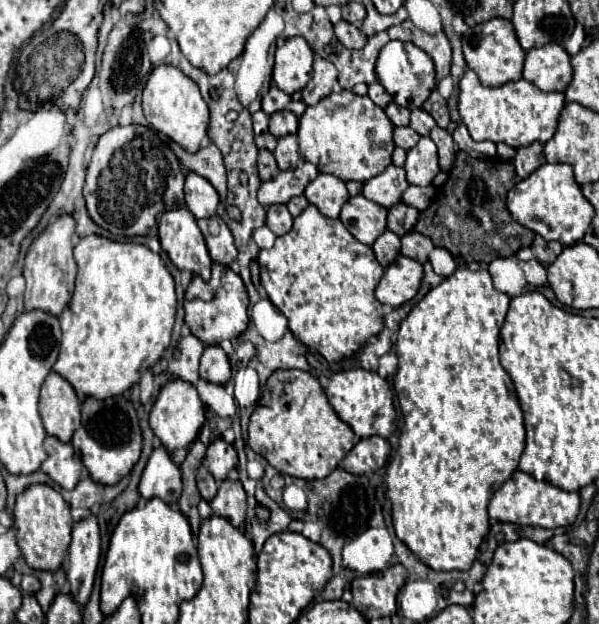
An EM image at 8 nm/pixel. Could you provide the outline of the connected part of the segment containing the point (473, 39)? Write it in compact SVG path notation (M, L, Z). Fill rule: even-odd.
M492 18L488 22L476 24L474 28L468 28L462 34L462 52L468 68L476 72L484 86L502 86L506 82L516 82L522 78L526 52L514 34L512 22L506 18Z

